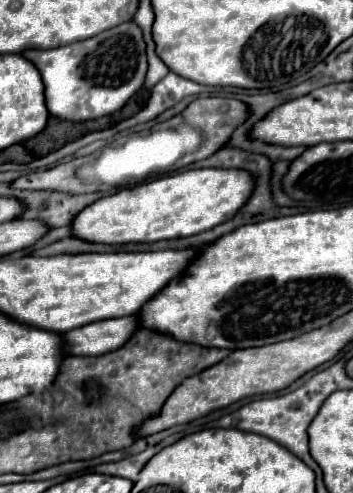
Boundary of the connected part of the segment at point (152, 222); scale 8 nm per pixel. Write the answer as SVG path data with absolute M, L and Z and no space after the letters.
M187 169L131 189L121 189L85 207L73 221L73 235L93 243L151 243L191 237L233 217L253 189L253 177L241 169Z

